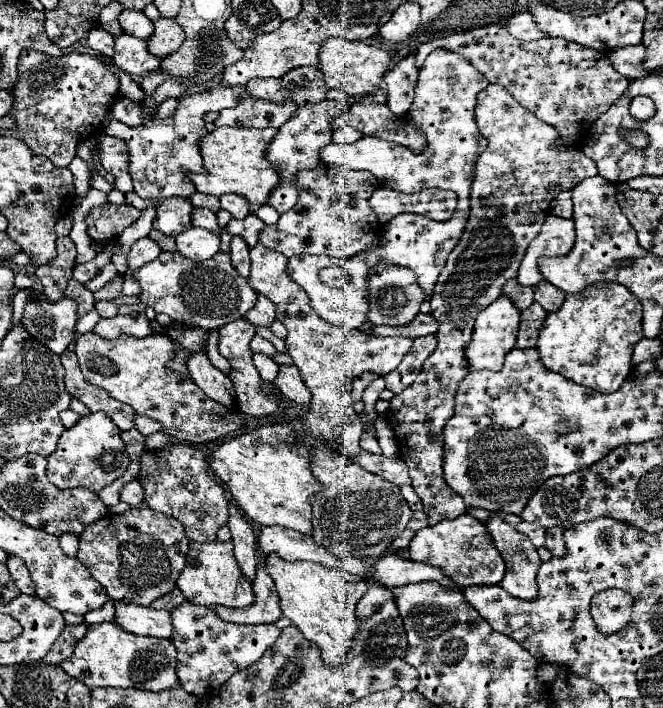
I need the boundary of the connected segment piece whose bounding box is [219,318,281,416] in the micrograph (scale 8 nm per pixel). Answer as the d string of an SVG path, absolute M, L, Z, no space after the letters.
M239 318L239 320L233 320L231 324L225 324L223 328L219 328L219 354L231 362L229 378L235 386L235 392L237 392L239 410L243 414L249 414L249 416L267 416L267 414L273 414L277 410L281 394L277 390L275 390L275 398L267 398L265 394L261 394L265 390L265 382L259 378L259 372L253 366L253 352L249 350L249 342L253 336L255 336L255 330L251 328L251 324L245 318Z

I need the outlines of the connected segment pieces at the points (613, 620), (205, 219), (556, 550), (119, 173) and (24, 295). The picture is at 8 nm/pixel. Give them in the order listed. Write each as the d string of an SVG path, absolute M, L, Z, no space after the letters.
M603 590L591 600L591 616L603 634L619 632L631 620L633 596L623 590Z
M195 208L191 212L191 224L199 226L199 228L207 228L209 232L217 232L217 234L221 232L221 228L217 224L217 216L207 208Z
M553 526L547 530L547 542L545 546L549 548L549 552L559 558L559 556L565 556L567 554L567 546L563 544L563 528L559 526Z
M101 134L98 137L101 146L101 164L107 172L115 176L115 186L123 192L133 190L131 176L127 172L127 144L119 138Z
M27 289L18 291L13 299L13 318L12 318L12 326L15 327L18 323L21 322L23 317L23 310L25 304L27 304L29 298L29 294L27 293Z

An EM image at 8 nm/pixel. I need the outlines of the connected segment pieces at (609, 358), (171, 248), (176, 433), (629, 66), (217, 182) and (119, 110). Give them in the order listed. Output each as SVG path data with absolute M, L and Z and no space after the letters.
M597 282L579 294L567 294L563 306L547 314L539 330L537 352L543 366L591 390L611 394L631 372L633 346L643 338L641 302L621 284Z
M155 228L149 232L149 238L151 238L151 240L155 240L155 242L159 244L159 248L161 248L161 250L165 250L165 252L175 252L175 238L165 236L165 234L157 232Z
M87 332L75 340L73 350L89 384L107 390L115 400L129 404L137 414L157 420L171 438L199 444L237 432L243 424L243 414L235 406L227 408L209 400L195 382L165 368L175 356L173 340L165 334L151 334L147 338L119 336L117 340L103 340L101 336L95 336L95 332Z
M643 44L615 48L613 52L607 54L607 58L611 58L611 66L615 66L615 70L617 70L619 74L627 76L629 80L645 78L645 76L647 76L647 72L645 72L643 66L641 66L643 56L645 56Z
M215 128L213 132L209 132L209 136L203 136L203 140L199 140L199 150L203 156L205 174L191 176L191 182L195 184L197 192L213 196L233 192L243 196L249 204L265 204L271 190L279 184L275 164L265 160L267 144L273 140L275 134L275 128Z
M117 98L117 102L111 108L111 114L115 120L123 124L143 124L145 122L141 118L141 104L135 104L127 98Z

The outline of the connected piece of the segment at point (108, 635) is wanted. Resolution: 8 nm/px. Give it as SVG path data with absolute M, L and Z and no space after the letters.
M115 622L91 624L87 634L77 642L71 658L61 662L61 668L81 680L87 688L99 686L115 686L115 688L141 688L161 692L179 684L177 680L177 652L171 640L163 638L141 638L125 632L123 628L115 626Z

